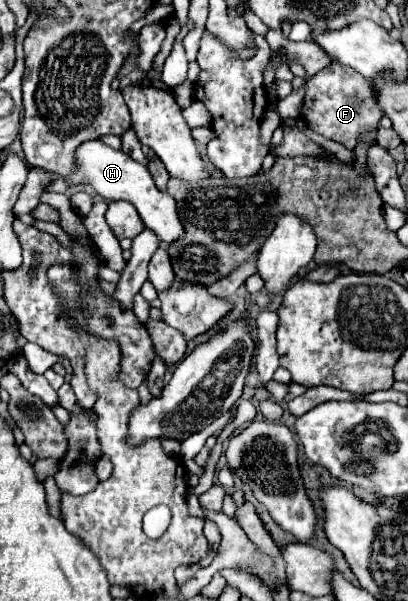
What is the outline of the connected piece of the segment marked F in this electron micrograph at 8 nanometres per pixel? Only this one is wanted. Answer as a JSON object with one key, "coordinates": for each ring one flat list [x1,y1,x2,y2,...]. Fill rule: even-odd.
{"coordinates":[[329,64,305,82,305,102,301,118,327,140,335,140,345,148,353,150,357,136,365,128,377,128,383,110,375,102,375,92,359,72,343,64]]}

